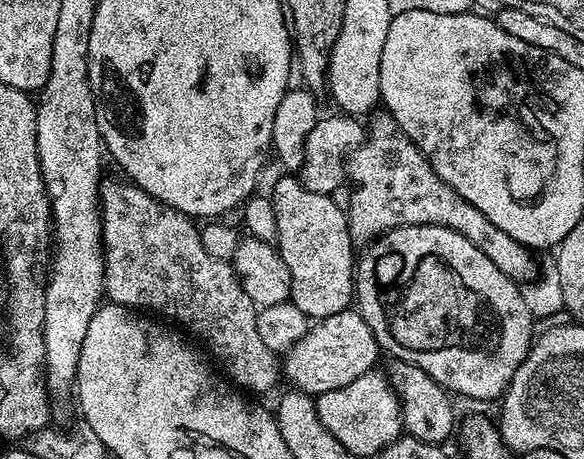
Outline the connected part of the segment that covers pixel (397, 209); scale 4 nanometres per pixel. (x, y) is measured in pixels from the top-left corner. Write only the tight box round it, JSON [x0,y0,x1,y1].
[346,110,542,286]

